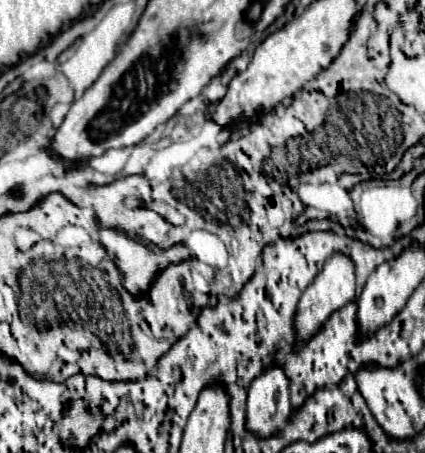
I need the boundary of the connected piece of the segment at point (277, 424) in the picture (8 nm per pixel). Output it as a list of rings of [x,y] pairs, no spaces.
[[[272,363],[272,367],[264,369],[262,375],[258,375],[248,391],[248,429],[256,433],[256,437],[270,437],[272,433],[280,433],[284,429],[290,413],[292,413],[292,403],[290,403],[290,379],[286,377],[284,369],[278,363]]]

